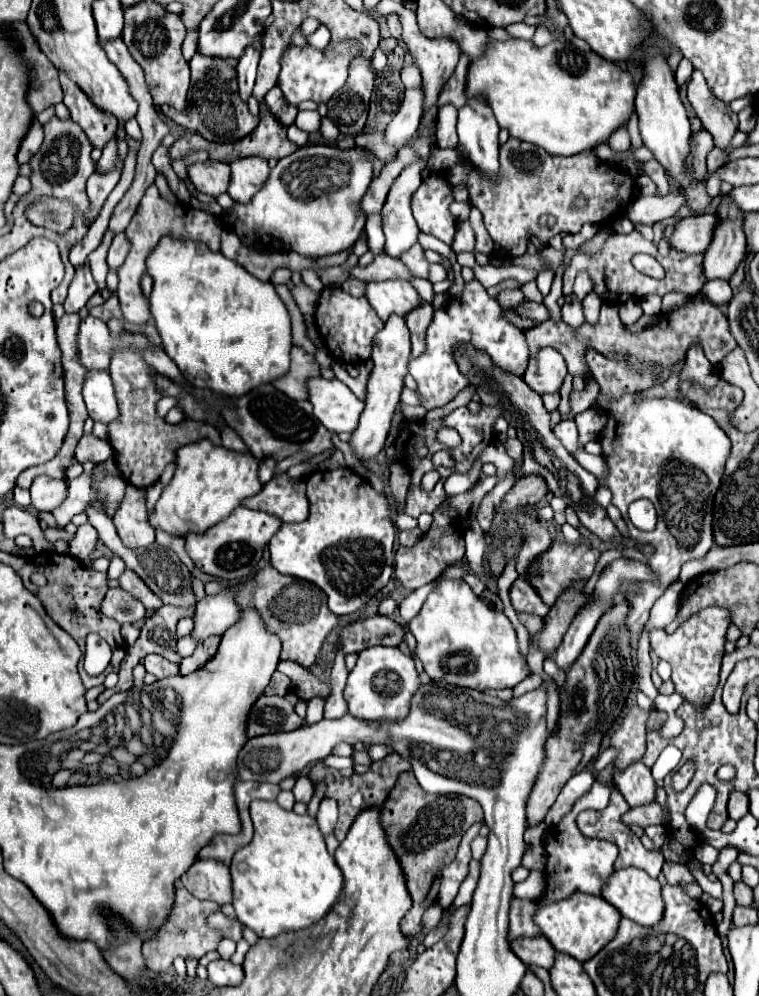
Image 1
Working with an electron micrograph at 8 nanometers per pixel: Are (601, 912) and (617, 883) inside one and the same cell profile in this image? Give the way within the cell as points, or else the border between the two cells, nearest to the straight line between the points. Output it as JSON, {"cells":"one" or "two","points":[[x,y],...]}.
{"cells":"two","points":[[601,895],[602,898],[606,900],[607,903],[612,904],[614,908],[618,909],[618,912],[620,912],[621,917]]}

